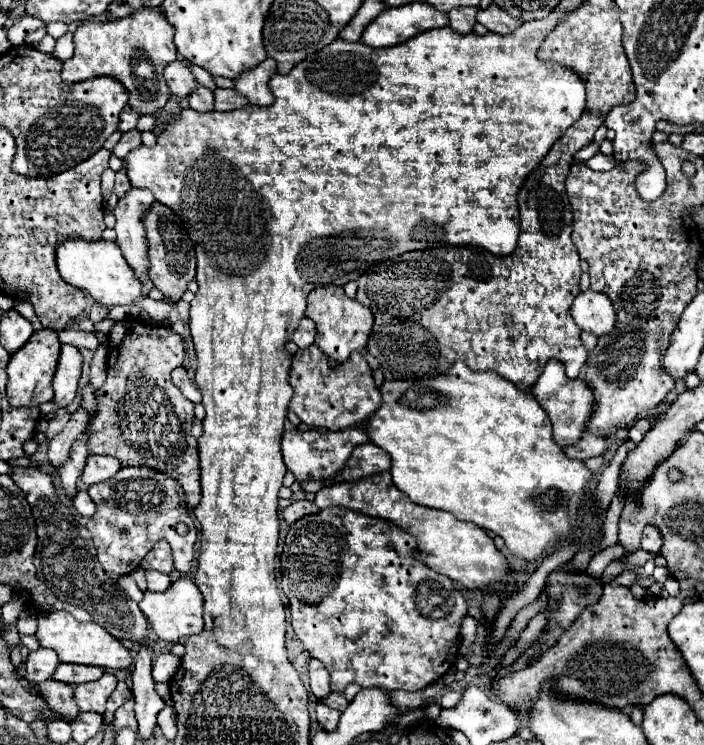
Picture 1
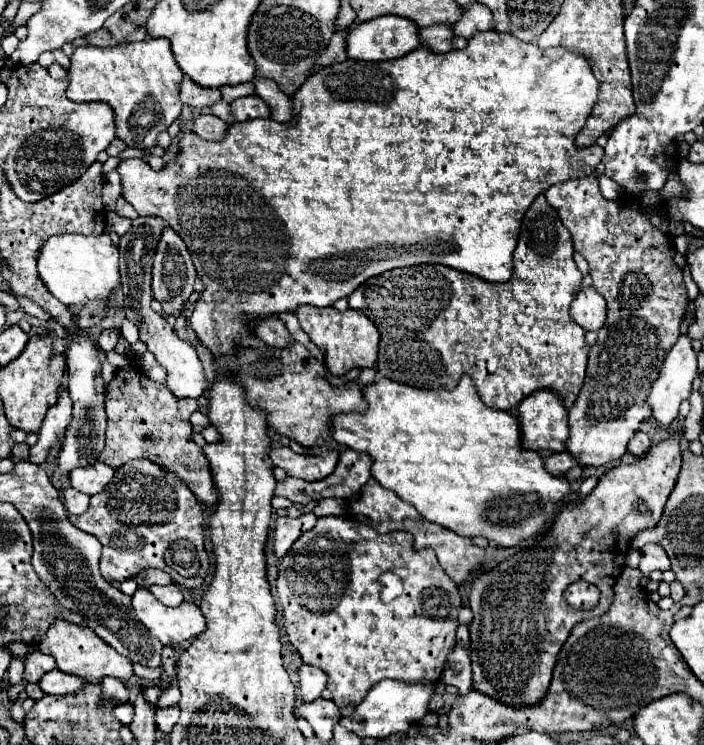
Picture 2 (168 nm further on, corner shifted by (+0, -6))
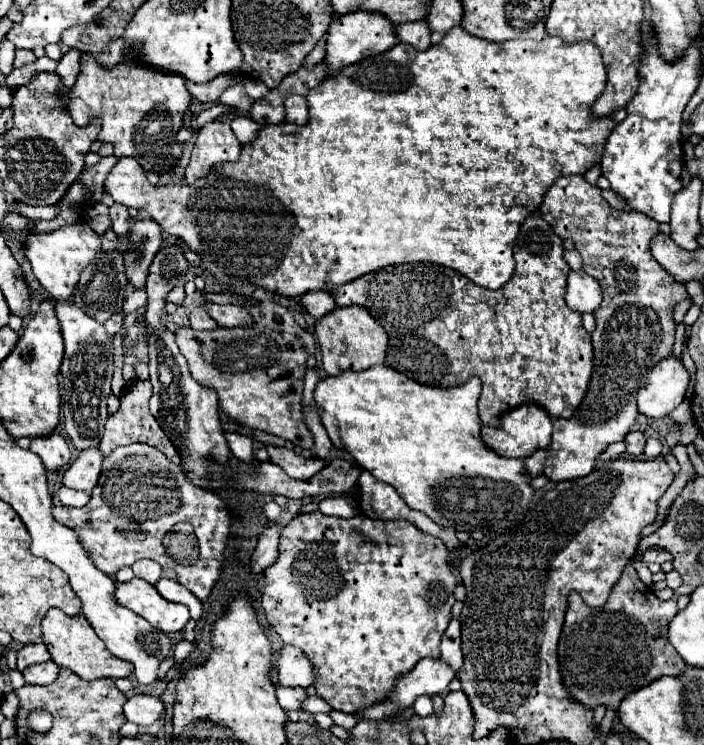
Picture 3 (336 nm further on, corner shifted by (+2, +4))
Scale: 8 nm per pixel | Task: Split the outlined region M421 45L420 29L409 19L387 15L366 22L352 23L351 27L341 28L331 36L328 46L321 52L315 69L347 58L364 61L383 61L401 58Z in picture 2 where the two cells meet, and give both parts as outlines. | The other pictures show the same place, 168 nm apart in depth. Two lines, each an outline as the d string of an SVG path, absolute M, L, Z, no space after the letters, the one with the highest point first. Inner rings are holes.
M387 15L366 22L352 23L347 34L347 58L383 61L401 58L421 45L420 29L409 19Z
M347 27L334 32L328 42L328 46L326 46L324 52L321 52L320 57L318 57L315 69L318 69L318 67L321 66L328 66L336 62L347 60L346 41L349 30L350 27Z

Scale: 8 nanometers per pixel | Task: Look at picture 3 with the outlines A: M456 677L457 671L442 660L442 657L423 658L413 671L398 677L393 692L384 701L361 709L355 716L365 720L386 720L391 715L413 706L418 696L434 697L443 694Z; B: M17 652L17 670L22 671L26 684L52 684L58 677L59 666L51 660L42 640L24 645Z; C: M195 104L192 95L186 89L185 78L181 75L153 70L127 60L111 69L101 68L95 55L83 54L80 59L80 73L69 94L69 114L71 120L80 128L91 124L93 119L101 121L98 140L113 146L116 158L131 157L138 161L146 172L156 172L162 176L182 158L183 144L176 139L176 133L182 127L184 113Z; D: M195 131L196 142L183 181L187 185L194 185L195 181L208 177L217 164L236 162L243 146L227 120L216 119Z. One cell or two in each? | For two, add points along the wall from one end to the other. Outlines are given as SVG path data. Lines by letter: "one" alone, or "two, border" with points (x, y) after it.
A: one
B: two, border (50, 660), (32, 663), (24, 671)
C: one
D: one

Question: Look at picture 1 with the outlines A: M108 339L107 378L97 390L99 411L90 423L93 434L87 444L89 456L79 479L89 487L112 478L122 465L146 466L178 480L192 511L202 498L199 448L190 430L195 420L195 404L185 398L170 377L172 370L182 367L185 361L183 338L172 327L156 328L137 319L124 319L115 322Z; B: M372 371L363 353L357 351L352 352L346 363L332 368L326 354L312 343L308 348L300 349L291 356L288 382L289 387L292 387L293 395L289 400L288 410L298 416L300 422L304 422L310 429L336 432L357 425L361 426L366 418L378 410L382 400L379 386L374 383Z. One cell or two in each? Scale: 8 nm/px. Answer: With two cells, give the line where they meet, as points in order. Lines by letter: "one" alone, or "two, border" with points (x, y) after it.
A: two, border (89, 455), (109, 455), (116, 458), (122, 464)
B: one

